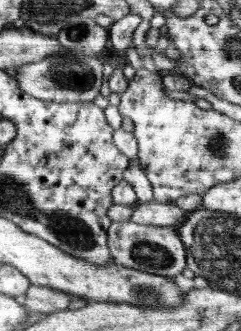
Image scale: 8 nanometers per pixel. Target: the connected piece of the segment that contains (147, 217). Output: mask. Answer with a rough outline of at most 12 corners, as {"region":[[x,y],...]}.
{"region":[[173,201],[135,205],[130,221],[177,227],[186,214]]}

